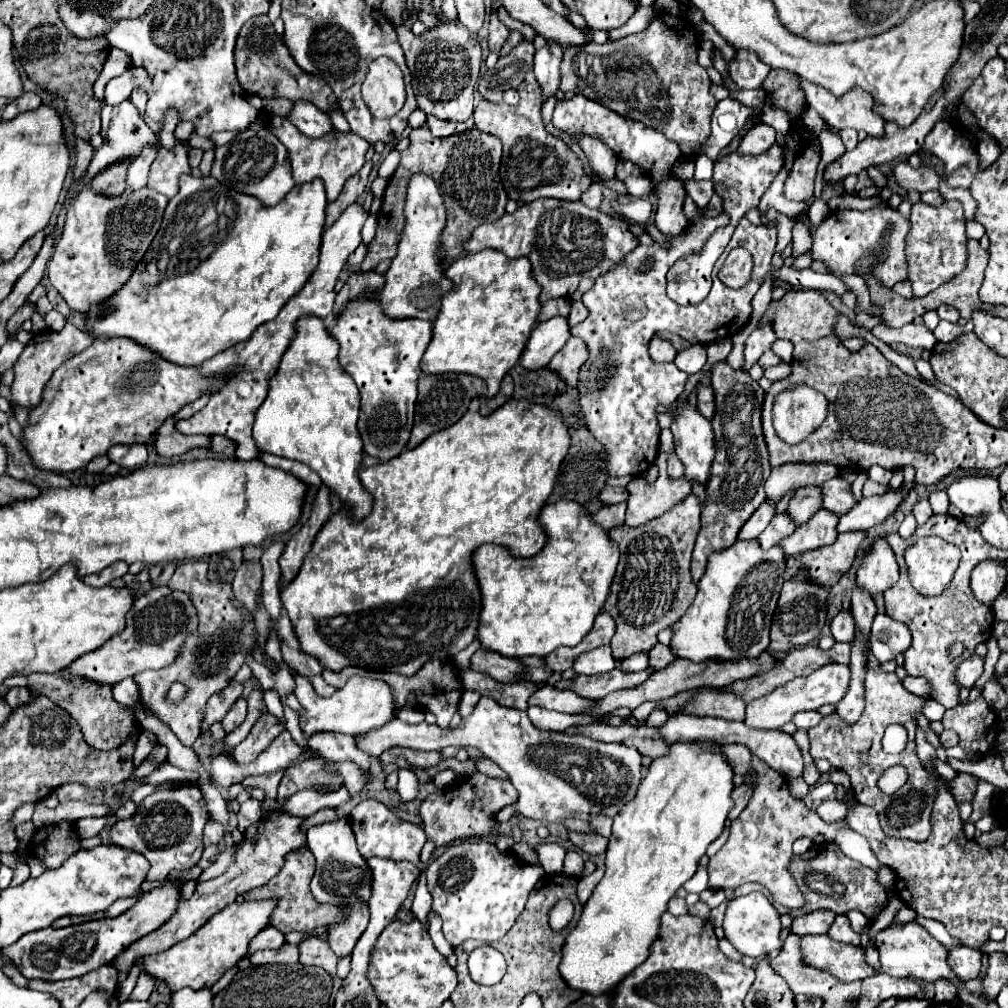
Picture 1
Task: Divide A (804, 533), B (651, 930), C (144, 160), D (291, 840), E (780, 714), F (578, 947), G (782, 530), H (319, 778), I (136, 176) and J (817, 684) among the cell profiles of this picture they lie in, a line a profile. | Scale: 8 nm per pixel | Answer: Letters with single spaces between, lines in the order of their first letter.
A
B F
C I
D
E J
G
H

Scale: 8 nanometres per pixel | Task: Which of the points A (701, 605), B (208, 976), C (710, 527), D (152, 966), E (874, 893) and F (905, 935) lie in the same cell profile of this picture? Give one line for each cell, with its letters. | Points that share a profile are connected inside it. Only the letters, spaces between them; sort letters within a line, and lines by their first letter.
A
B D
C
E
F

